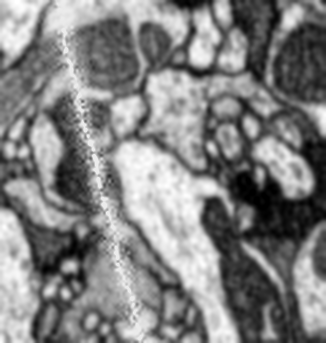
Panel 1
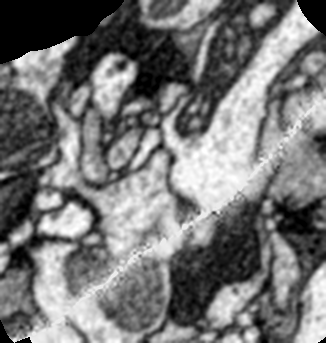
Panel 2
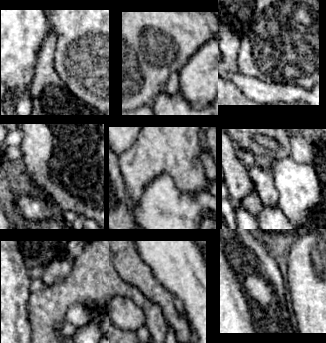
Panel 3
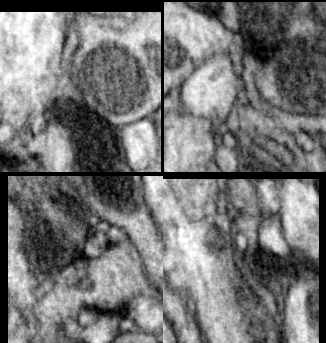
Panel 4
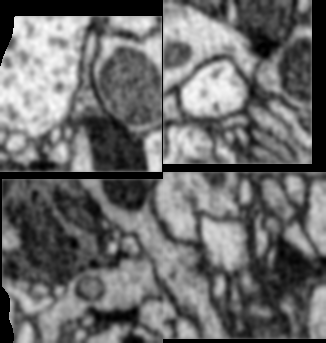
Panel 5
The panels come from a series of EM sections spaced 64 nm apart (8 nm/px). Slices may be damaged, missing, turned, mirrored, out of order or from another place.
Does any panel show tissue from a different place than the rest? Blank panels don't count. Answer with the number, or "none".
none

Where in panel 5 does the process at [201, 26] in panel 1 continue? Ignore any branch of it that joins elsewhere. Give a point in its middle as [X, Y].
[216, 89]

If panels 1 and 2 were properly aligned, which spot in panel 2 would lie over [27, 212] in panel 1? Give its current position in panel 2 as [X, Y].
[296, 283]

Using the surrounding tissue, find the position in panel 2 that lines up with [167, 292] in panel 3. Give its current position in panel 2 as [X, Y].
[267, 107]

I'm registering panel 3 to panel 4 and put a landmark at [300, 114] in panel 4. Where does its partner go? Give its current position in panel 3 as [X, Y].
[277, 83]

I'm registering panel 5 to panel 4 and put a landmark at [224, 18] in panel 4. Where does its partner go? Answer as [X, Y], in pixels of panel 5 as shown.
[224, 14]

